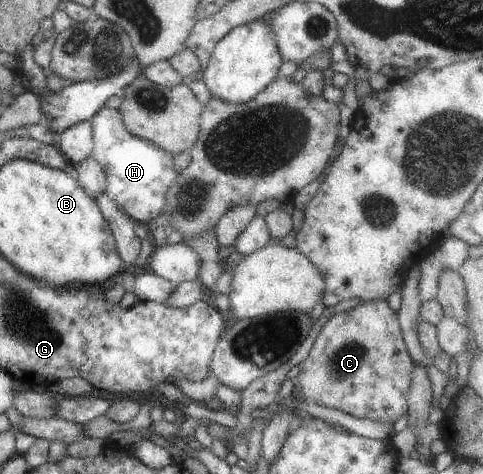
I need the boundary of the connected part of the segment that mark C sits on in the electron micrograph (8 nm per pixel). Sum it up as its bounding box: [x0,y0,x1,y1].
[291,299,413,424]

